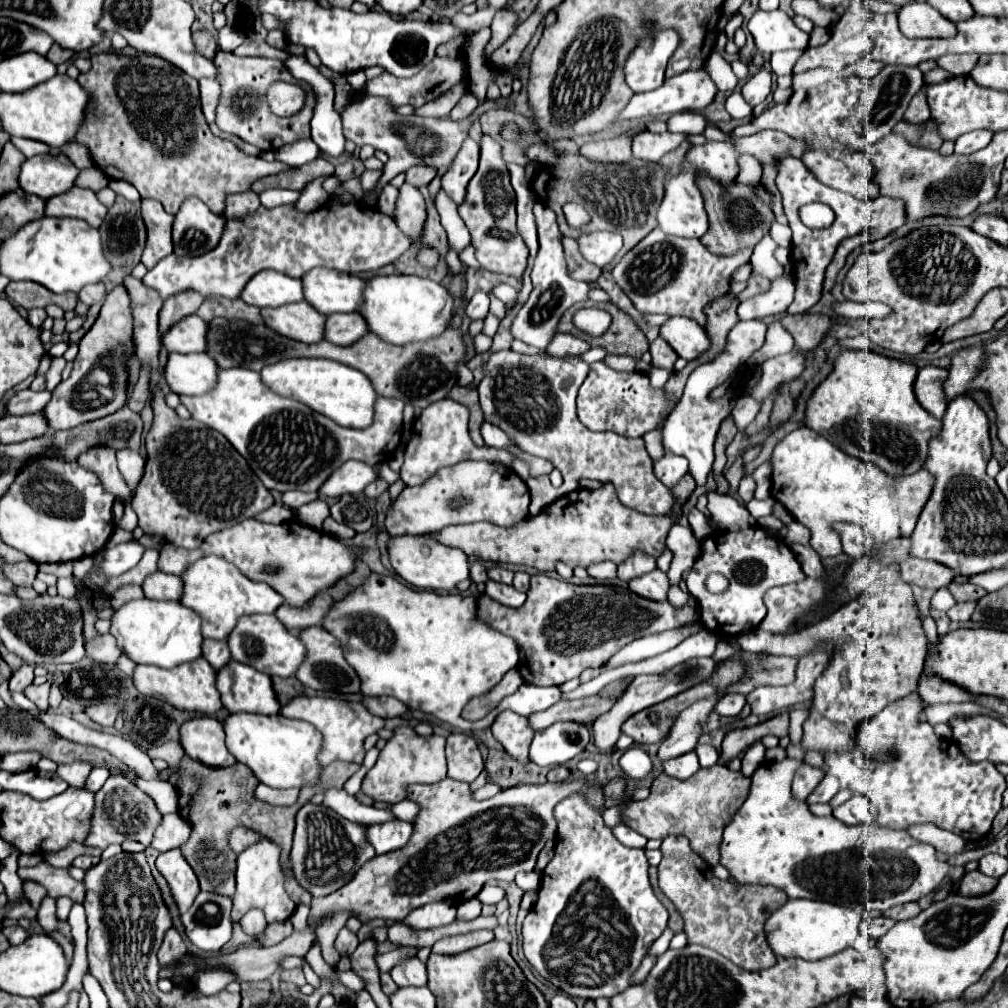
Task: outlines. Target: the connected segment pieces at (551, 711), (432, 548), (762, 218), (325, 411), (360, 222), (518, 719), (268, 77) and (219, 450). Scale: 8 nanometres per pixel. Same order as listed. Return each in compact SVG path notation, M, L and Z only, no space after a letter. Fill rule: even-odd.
M589 696L571 702L557 702L543 712L535 712L529 716L529 726L539 732L555 722L593 722L597 716L609 712L613 700L601 700L599 696Z
M393 536L387 550L393 570L421 590L453 590L457 582L469 580L467 554L433 540L433 536Z
M709 178L697 180L701 192L705 194L705 208L709 214L709 230L701 238L701 244L711 250L713 254L735 254L737 250L745 246L755 246L771 228L773 212L771 212L771 200L765 192L765 200L751 188L735 182L731 188L721 188L717 182Z
M297 358L297 360L281 360L269 364L261 370L261 380L267 388L279 392L279 396L295 398L315 412L331 418L339 426L345 428L367 428L373 422L373 406L377 394L371 386L371 380L341 362L325 360L325 358Z
M328 200L328 202L313 212L299 212L295 206L281 206L281 208L257 208L255 212L243 216L243 218L229 218L225 224L225 234L221 236L217 248L213 252L207 252L205 256L167 256L161 260L153 270L149 270L143 278L143 282L149 288L159 290L161 298L167 300L169 296L183 292L183 290L199 290L203 298L209 296L225 296L225 298L239 298L239 292L245 288L249 278L261 270L277 270L283 272L291 278L301 278L305 272L311 268L323 266L323 268L333 268L333 270L343 270L347 274L355 272L367 272L367 270L379 270L385 264L391 264L397 260L409 246L411 240L395 226L395 222L383 214L377 212L377 208L361 206L361 204L341 203L338 200Z
M503 711L491 726L495 740L503 744L509 756L519 762L529 762L529 744L533 740L533 730L527 726L527 718L515 712Z
M217 52L217 56L213 58L213 64L219 72L219 86L221 86L221 102L217 102L217 126L223 132L235 134L241 140L257 146L259 150L265 150L265 146L269 150L279 150L285 144L293 144L297 140L305 140L309 138L309 122L313 116L315 106L315 95L311 87L302 82L295 80L289 72L285 72L285 66L281 60L275 58L241 58L229 52ZM283 80L283 82L292 82L300 85L306 92L307 98L303 108L293 116L273 116L269 112L267 100L265 100L265 92L269 88L269 84ZM241 98L245 100L253 100L255 106L241 106Z
M159 386L153 390L151 404L155 418L147 434L149 458L131 502L145 534L161 534L181 548L199 548L205 536L273 506L271 492L223 434L201 422L181 420L165 404Z

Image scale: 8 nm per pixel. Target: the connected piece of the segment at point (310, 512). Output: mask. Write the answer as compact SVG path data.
M315 500L315 502L309 502L309 504L301 506L301 508L297 508L295 514L297 514L301 524L311 526L315 530L321 530L323 520L329 516L329 506L323 500Z

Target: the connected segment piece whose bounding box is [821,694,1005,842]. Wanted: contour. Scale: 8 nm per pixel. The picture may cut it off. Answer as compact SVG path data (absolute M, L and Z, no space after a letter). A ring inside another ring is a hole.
M909 694L893 704L885 706L877 716L863 720L855 732L855 750L851 752L821 752L827 772L837 776L853 792L867 796L877 804L877 824L885 828L909 828L911 824L933 822L935 826L963 836L969 842L979 842L991 830L995 814L1001 810L1001 794L1005 790L1005 776L1001 776L991 762L973 764L961 756L957 742L939 738L931 724L921 724L917 720L921 712L921 696Z

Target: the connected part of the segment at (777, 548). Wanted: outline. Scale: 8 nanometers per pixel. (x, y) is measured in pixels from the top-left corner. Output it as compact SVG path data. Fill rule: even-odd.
M759 526L745 528L739 532L713 534L701 544L701 556L695 560L689 570L685 584L689 594L701 606L701 622L707 630L725 636L737 636L743 630L757 628L765 616L763 594L773 586L793 584L797 580L805 580L805 574L795 558L795 554L773 536L767 536ZM719 572L729 580L729 586L723 594L707 594L705 580L709 574Z

